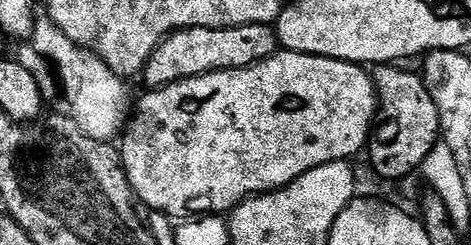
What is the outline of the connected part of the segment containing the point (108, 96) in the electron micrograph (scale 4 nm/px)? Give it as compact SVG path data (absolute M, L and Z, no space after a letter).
M47 16L36 19L31 47L54 68L58 85L62 90L62 97L65 96L67 100L70 117L76 122L77 128L83 130L89 138L94 138L96 141L110 143L118 139L122 135L125 125L128 124L133 110L133 97L131 98L126 86L128 83L122 77L115 75L94 52L87 51L77 43L71 42Z

